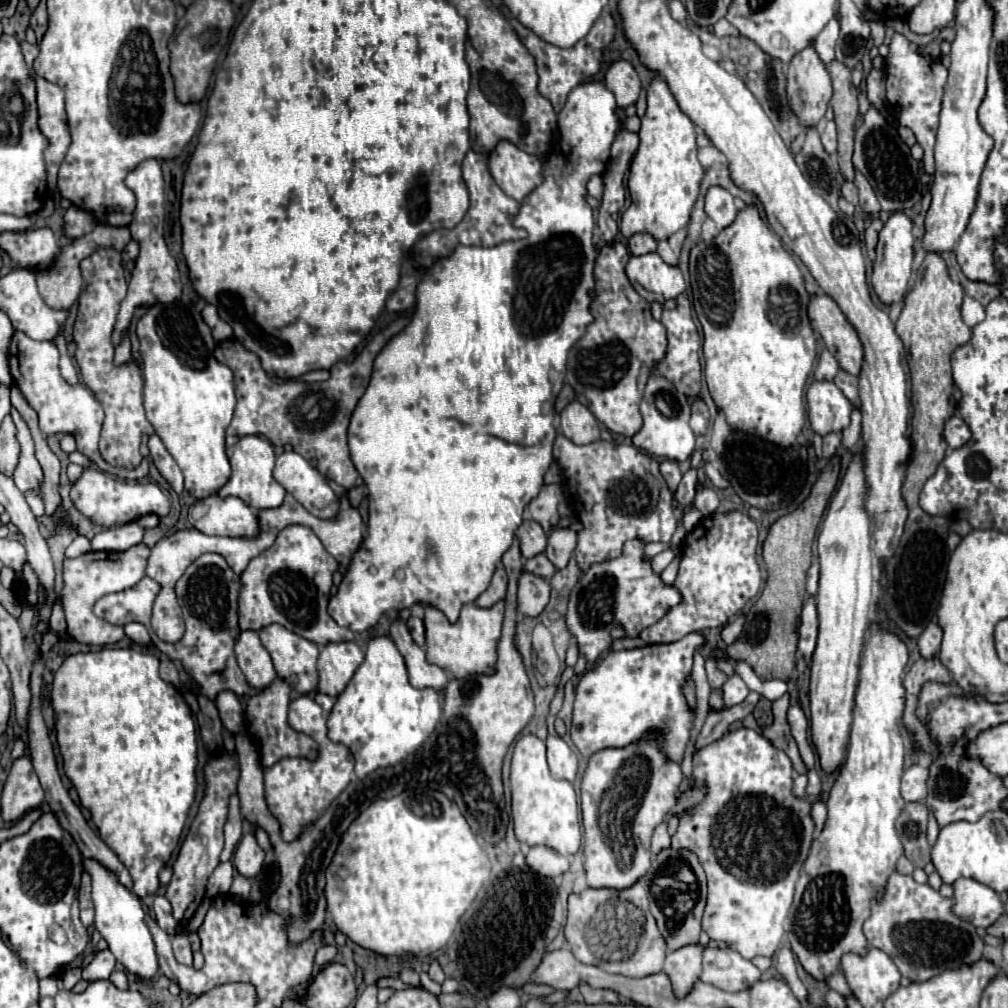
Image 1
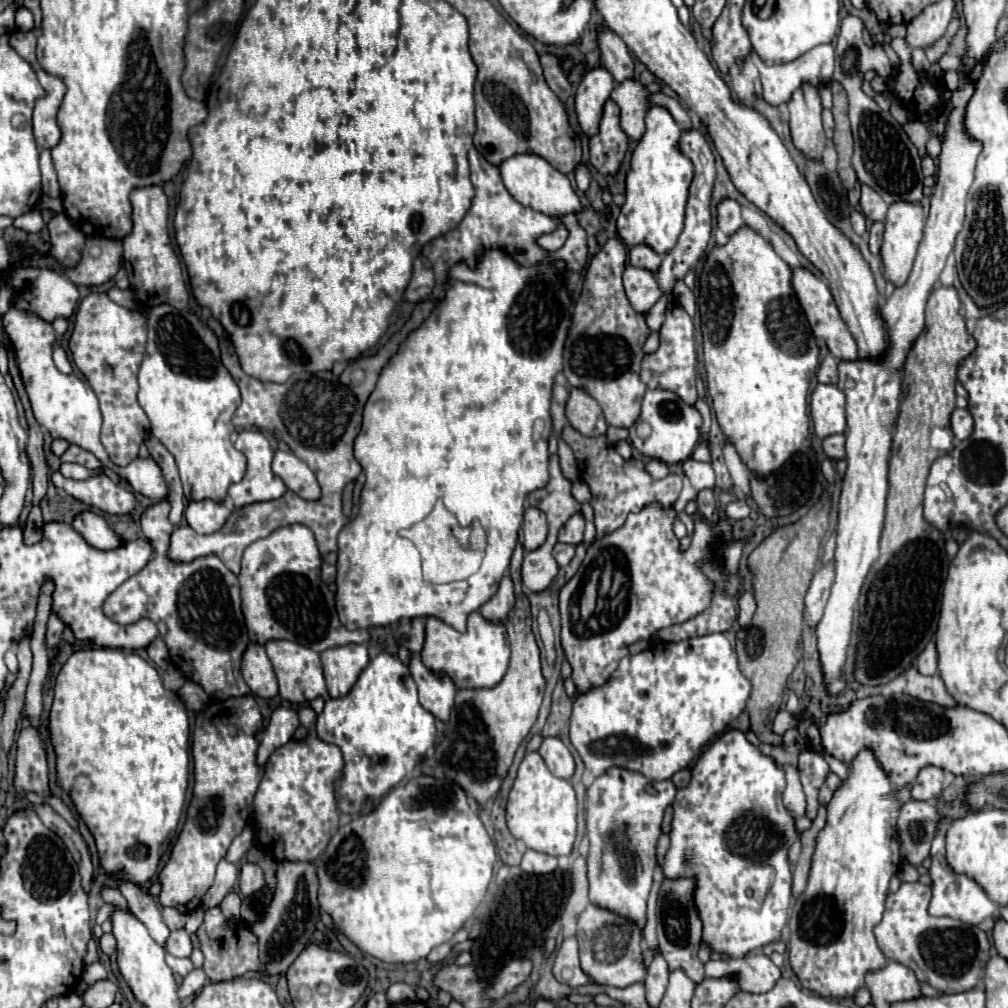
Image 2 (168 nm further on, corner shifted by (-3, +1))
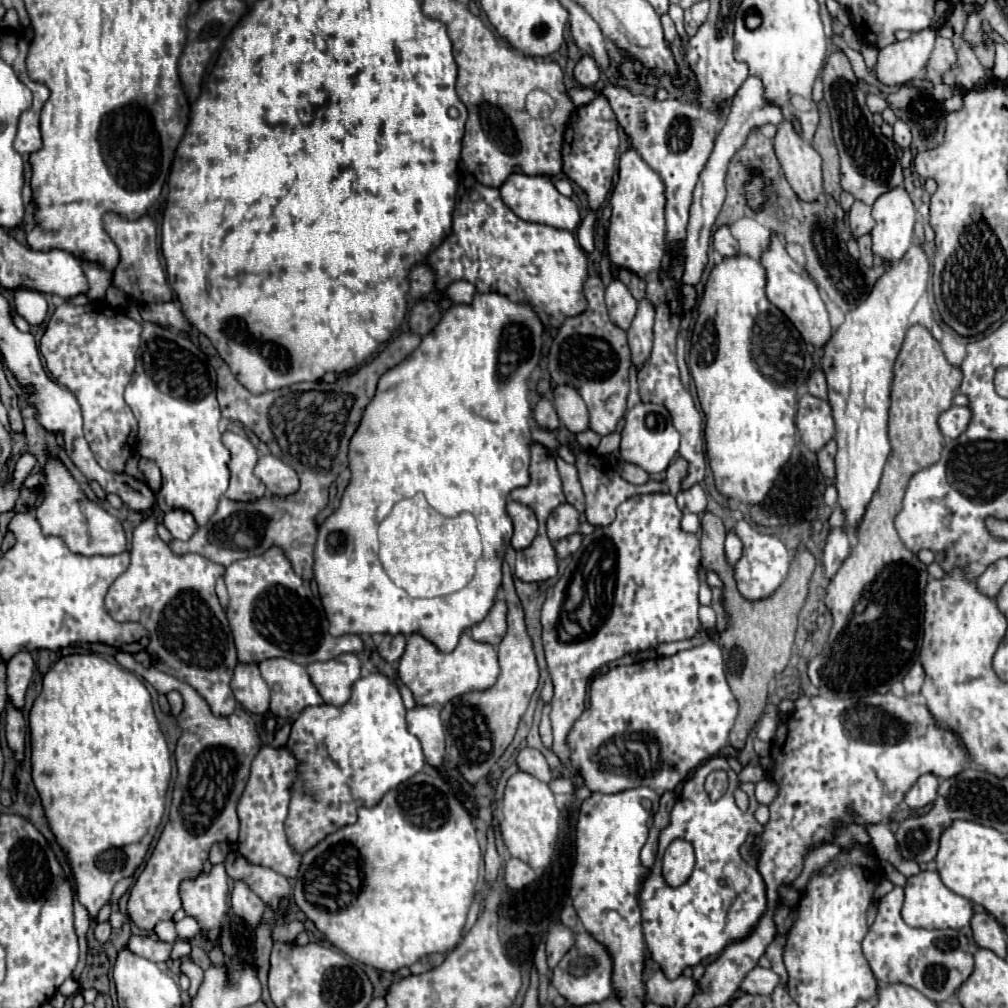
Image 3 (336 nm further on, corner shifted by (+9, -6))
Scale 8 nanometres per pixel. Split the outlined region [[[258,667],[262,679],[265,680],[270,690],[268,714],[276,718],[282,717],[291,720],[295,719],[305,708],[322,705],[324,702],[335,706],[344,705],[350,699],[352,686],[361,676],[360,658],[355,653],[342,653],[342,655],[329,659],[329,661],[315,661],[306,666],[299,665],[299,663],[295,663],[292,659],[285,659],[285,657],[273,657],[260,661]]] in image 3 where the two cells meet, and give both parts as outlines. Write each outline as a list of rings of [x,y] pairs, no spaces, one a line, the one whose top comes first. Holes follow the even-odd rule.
[[[342,653],[329,661],[315,661],[306,671],[323,702],[341,706],[350,699],[352,686],[361,676],[358,654]]]
[[[285,657],[259,662],[262,679],[269,686],[271,716],[295,719],[305,708],[322,705],[323,699],[313,686],[306,666]]]

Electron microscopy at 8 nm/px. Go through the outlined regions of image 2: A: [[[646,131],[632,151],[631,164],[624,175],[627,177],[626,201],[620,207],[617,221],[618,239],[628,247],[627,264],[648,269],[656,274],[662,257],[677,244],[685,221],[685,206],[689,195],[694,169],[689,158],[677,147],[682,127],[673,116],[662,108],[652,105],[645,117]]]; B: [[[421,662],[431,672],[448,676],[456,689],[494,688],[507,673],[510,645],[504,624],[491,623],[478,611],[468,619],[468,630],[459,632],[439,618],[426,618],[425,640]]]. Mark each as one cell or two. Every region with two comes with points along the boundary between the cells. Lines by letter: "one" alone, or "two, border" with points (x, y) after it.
A: two, border (628, 249), (634, 244), (643, 243), (647, 244), (661, 257)
B: one

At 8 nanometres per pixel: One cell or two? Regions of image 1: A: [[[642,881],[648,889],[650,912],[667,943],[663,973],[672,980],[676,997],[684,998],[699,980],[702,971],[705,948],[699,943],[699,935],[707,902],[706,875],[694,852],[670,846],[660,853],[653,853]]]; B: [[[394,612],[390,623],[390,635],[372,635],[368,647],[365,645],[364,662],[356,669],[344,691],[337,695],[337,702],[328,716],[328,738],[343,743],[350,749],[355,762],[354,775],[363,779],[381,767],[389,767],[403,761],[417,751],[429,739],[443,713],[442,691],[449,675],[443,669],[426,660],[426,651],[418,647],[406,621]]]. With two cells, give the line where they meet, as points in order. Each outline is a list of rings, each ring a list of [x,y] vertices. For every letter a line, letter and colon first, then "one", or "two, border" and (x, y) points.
A: two, border (698, 942), (684, 944), (668, 952)
B: two, border (389, 637), (403, 658), (408, 680), (416, 687), (429, 686), (441, 693)

